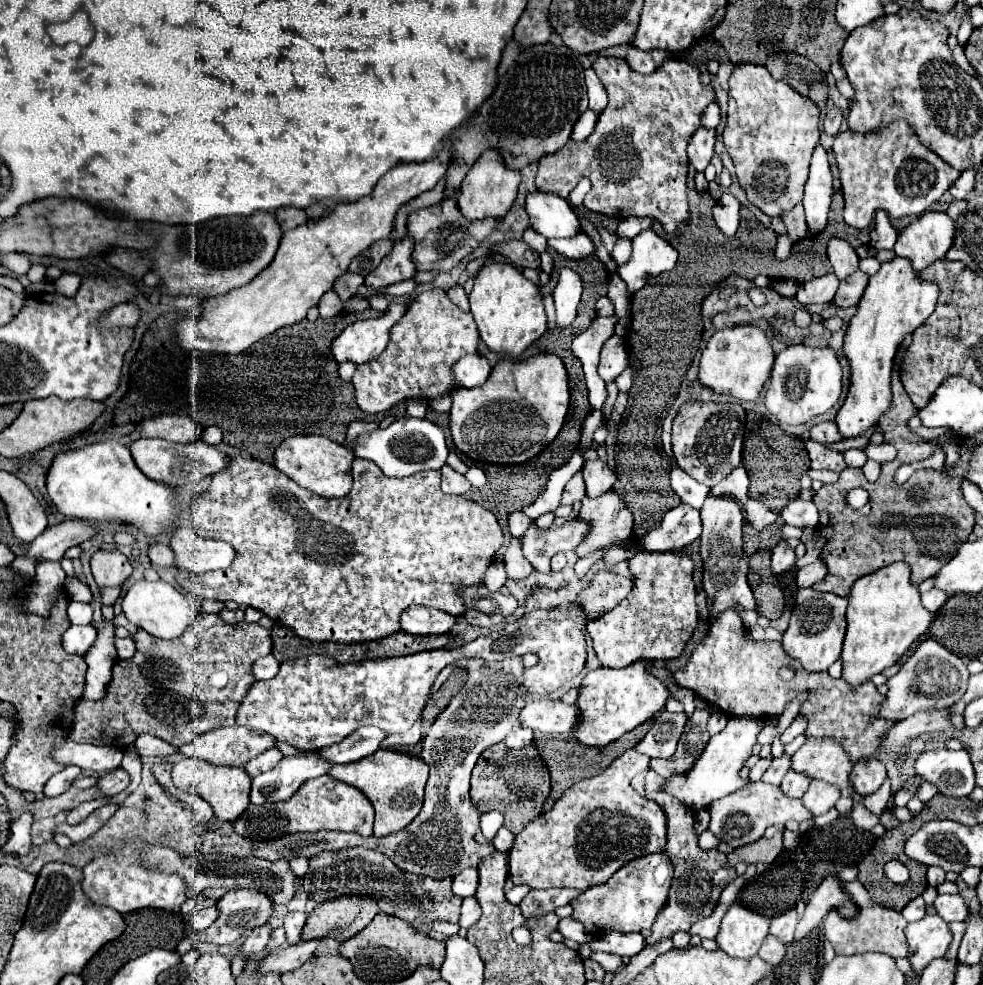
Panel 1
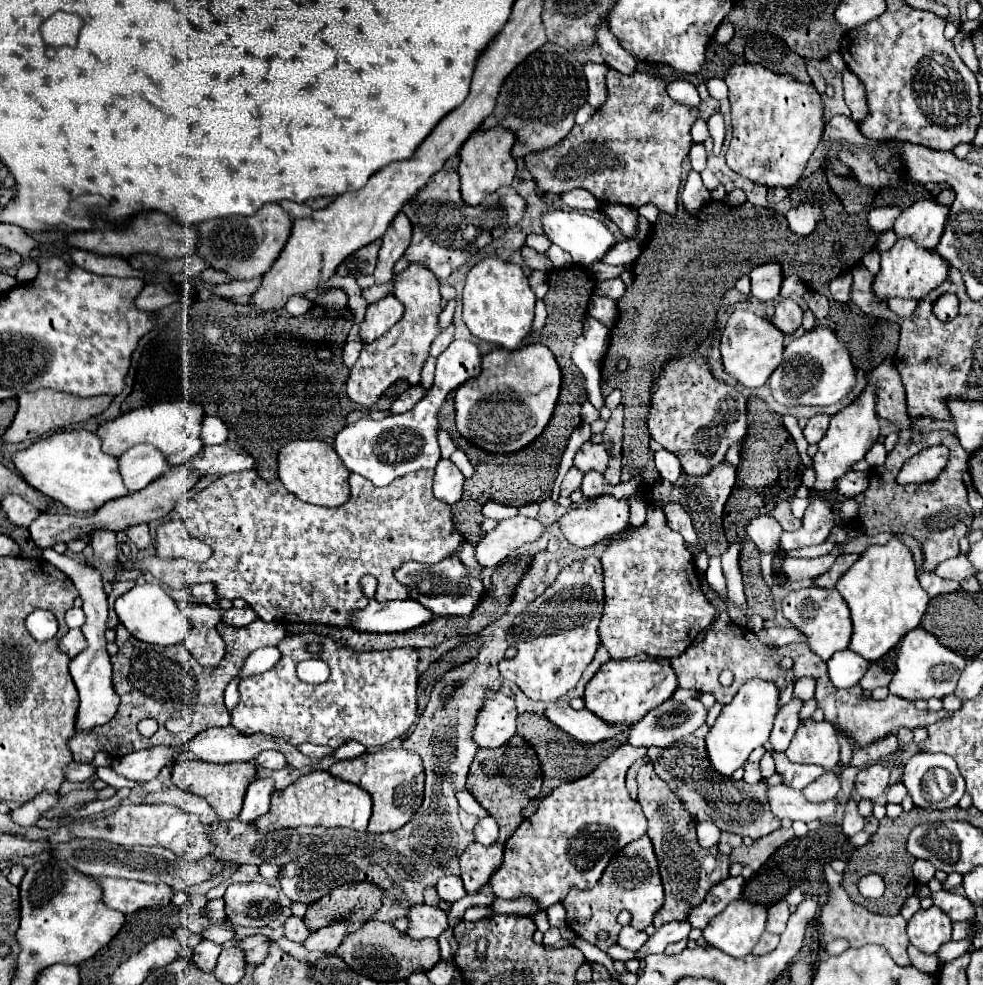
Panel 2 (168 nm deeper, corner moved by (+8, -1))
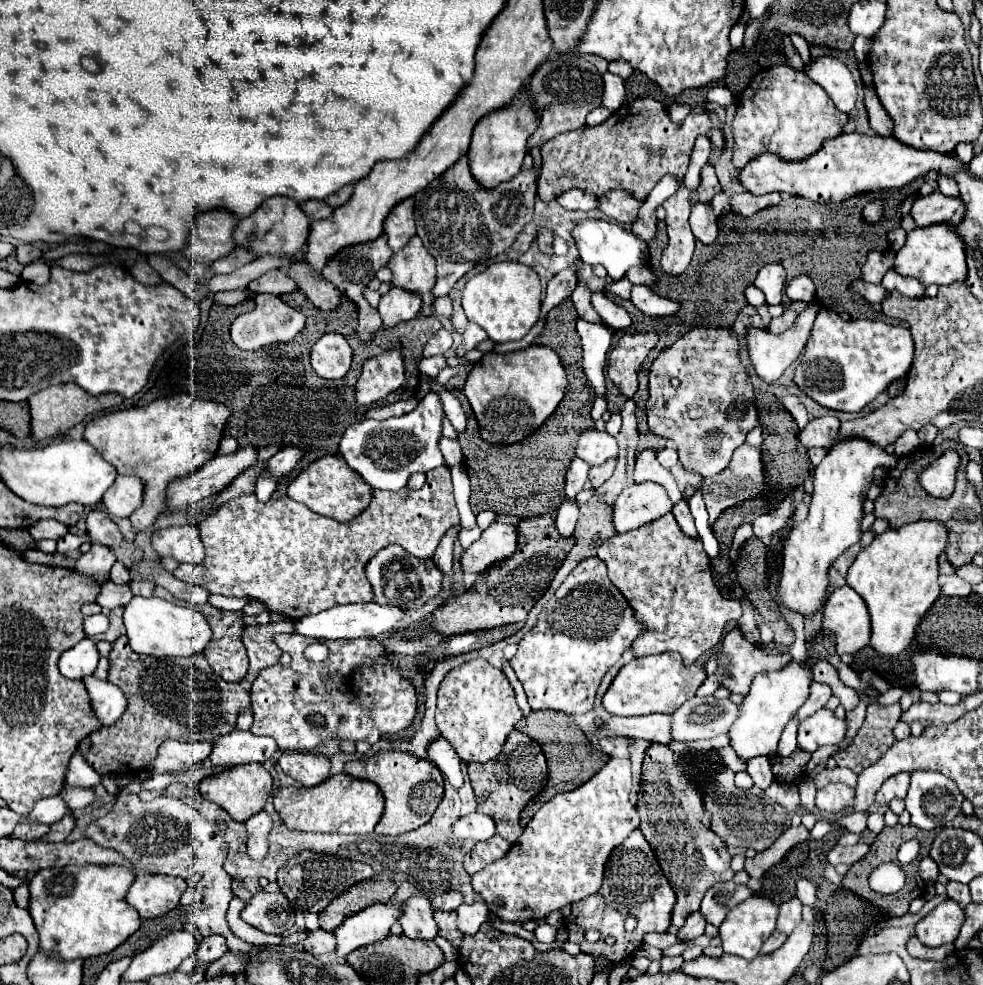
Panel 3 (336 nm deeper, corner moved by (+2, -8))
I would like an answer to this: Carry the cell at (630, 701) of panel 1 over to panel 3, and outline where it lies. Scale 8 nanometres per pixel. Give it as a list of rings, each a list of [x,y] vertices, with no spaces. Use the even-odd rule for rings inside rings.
[[[665,652],[649,658],[633,658],[625,664],[609,690],[603,696],[603,708],[615,716],[647,716],[647,714],[673,714],[683,702],[695,696],[695,690],[703,684],[705,670],[701,662],[685,666],[681,656]]]

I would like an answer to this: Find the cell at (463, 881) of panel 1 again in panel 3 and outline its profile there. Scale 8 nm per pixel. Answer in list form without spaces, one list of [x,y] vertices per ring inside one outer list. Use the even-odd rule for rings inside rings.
[[[449,890],[431,900],[435,910],[457,910],[463,904],[463,894],[459,890]]]

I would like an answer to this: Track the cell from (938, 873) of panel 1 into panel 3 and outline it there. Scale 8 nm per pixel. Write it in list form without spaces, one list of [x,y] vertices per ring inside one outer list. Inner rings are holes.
[[[923,858],[921,864],[919,864],[919,876],[923,878],[923,882],[937,882],[937,876],[939,876],[939,868],[937,864],[931,860],[931,858]]]

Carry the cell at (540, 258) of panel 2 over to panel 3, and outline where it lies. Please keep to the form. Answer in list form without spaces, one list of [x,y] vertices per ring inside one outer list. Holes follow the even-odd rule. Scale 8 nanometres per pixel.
[[[541,230],[539,232],[539,238],[537,238],[537,244],[539,244],[539,250],[547,256],[553,256],[553,248],[551,248],[551,242],[553,242],[553,234],[549,230]]]

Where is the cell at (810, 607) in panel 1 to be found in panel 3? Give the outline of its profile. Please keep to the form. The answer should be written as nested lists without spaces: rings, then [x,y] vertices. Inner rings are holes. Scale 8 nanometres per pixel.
[[[849,586],[837,588],[825,602],[821,630],[829,632],[833,636],[835,650],[839,656],[855,654],[861,648],[865,648],[869,644],[869,612],[867,612],[861,596],[857,596],[857,592],[853,592]]]

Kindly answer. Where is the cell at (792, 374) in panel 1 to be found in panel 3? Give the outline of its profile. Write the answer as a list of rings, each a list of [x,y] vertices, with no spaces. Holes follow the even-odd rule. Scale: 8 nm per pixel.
[[[821,308],[801,362],[793,372],[793,382],[825,408],[857,412],[885,392],[889,382],[903,378],[911,360],[913,340],[907,328],[873,320],[843,322],[837,312]]]

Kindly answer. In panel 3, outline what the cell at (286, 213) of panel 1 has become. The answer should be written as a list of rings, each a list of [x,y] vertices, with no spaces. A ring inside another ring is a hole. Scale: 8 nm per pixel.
[[[309,200],[305,204],[301,204],[301,210],[305,212],[305,216],[313,222],[313,220],[323,220],[329,218],[333,214],[333,208],[329,208],[325,202],[321,200]]]

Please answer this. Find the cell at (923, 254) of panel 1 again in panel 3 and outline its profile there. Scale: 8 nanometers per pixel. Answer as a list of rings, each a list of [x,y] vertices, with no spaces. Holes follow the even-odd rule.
[[[939,190],[919,198],[911,208],[911,216],[917,228],[929,228],[935,224],[945,224],[949,228],[955,228],[961,220],[961,212],[963,212],[961,200],[941,196]]]

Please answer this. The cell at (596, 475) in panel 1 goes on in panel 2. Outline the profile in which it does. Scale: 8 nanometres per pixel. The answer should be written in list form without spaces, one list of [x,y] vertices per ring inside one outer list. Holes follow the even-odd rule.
[[[587,441],[575,455],[575,467],[579,467],[583,473],[587,473],[591,469],[605,473],[607,461],[609,461],[609,455],[607,455],[607,449],[603,443]]]

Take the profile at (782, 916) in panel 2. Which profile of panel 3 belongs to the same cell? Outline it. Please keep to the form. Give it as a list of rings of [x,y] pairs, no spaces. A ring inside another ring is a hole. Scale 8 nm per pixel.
[[[791,898],[789,902],[781,904],[779,918],[777,918],[777,930],[783,934],[791,934],[799,922],[801,922],[801,902],[797,898]]]

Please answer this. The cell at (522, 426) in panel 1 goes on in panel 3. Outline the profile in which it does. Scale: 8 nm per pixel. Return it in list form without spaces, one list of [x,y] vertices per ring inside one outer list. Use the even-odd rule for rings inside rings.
[[[529,346],[525,350],[509,352],[509,354],[485,354],[469,372],[469,378],[463,386],[463,394],[467,396],[475,418],[479,422],[481,430],[481,440],[489,444],[519,444],[527,436],[531,436],[557,408],[557,404],[563,400],[567,386],[567,376],[565,368],[559,360],[559,356],[547,348],[547,346]]]

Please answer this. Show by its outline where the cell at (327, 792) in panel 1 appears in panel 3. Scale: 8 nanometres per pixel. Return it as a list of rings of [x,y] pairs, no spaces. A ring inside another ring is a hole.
[[[347,774],[329,776],[311,788],[279,788],[273,792],[273,804],[289,830],[301,832],[339,832],[371,834],[383,814],[383,796],[369,780],[357,780]]]

